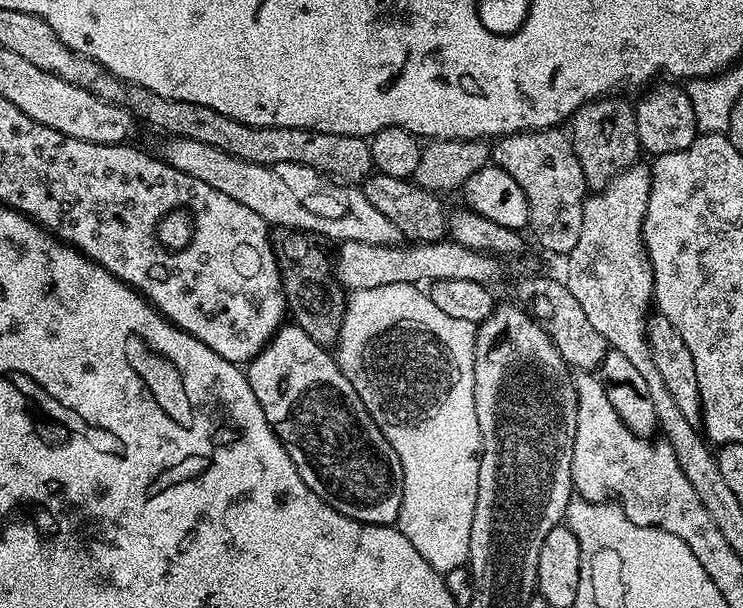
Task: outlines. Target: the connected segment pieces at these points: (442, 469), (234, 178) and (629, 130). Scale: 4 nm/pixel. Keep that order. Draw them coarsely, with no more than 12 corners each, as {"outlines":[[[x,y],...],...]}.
{"outlines":[[[415,284],[347,297],[336,365],[394,446],[398,527],[463,568],[477,325]],[[174,136],[162,158],[250,206],[268,225],[333,242],[399,245],[401,231],[358,190],[323,216],[278,178],[214,146]],[[609,94],[570,121],[585,185],[642,156],[636,109]]]}

